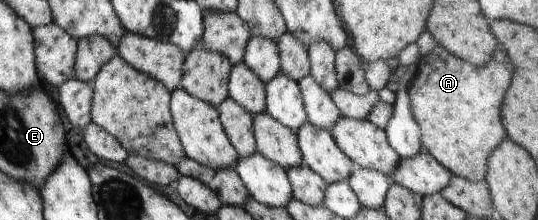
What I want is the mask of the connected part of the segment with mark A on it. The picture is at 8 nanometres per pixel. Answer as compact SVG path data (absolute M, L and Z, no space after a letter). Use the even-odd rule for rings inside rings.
M441 46L421 56L417 66L418 73L408 93L422 132L423 149L451 174L471 182L485 181L489 155L507 136L501 124L501 102L509 88L513 66L491 60L484 67L478 67Z

